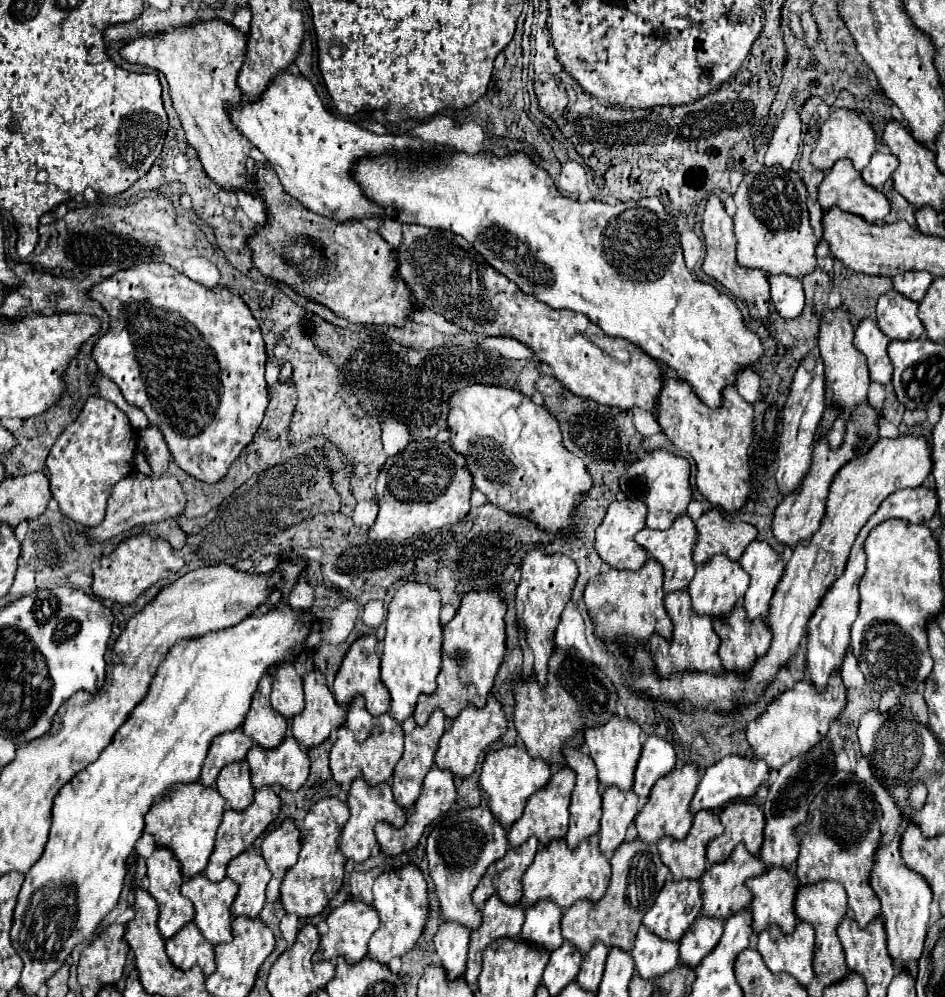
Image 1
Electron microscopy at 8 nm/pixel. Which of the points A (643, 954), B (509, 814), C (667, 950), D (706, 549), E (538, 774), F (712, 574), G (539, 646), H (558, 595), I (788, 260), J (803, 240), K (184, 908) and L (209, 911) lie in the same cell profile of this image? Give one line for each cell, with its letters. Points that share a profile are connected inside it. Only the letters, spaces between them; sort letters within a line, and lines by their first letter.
A C
B E
D
F
G H
I J
K
L

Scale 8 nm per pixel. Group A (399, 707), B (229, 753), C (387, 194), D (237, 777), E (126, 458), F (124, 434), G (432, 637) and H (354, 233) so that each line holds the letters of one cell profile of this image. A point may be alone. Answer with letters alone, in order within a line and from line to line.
A G
B
C
D
E F
H

